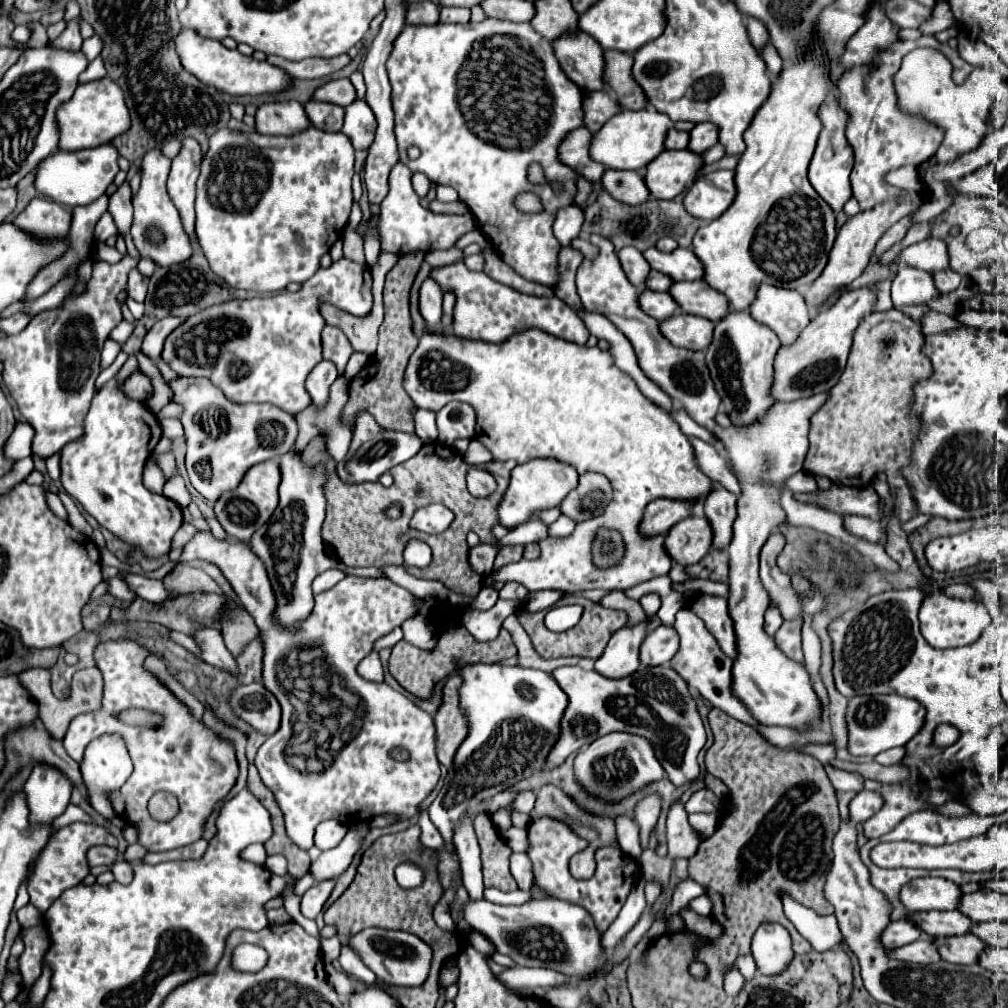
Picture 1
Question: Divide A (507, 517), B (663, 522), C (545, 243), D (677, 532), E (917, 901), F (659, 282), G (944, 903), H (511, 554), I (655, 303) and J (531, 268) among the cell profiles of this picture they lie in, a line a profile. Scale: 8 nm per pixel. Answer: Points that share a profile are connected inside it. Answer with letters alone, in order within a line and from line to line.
A
B
C J
D
E G
F
H
I

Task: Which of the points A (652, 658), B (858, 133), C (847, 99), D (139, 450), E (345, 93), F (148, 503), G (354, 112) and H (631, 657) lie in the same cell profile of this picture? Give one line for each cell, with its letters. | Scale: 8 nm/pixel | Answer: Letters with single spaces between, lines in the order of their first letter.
A
B C
D F
E
G
H

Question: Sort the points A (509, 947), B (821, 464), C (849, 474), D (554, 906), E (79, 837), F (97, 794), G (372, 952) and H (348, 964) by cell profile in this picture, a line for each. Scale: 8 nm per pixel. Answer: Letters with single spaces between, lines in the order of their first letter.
A D
B C
E
F
G
H

